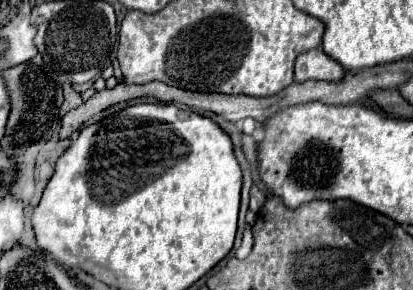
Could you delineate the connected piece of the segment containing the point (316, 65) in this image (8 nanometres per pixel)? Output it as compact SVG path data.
M313 48L305 54L299 54L295 60L295 82L305 80L327 80L327 82L339 82L343 80L345 70L321 48Z

